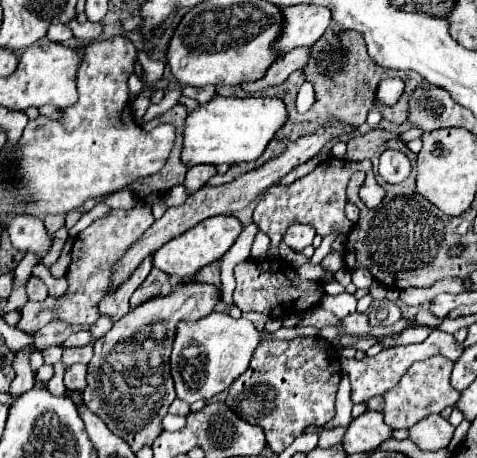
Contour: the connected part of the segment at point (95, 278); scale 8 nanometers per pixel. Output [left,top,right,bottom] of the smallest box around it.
[16,193,162,334]

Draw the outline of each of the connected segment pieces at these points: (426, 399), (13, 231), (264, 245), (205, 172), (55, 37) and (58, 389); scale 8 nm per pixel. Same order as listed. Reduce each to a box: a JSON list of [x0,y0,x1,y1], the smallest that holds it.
[[384,357,460,429],[8,215,52,257],[252,233,270,259],[184,165,216,193],[46,23,72,43],[46,361,68,395]]

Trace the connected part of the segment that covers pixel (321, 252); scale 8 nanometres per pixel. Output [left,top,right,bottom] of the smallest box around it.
[310,233,338,265]

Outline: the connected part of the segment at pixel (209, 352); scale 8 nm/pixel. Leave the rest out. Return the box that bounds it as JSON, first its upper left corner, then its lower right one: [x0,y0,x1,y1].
[170,311,260,403]

